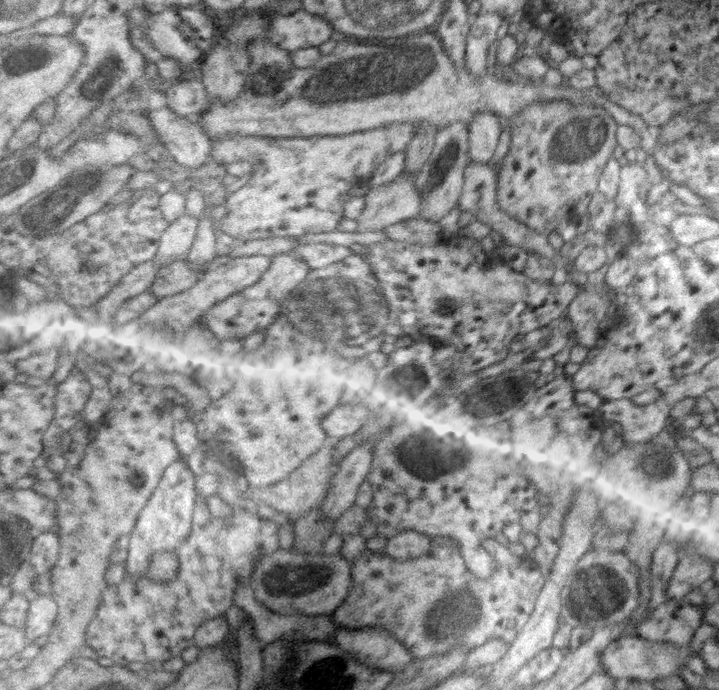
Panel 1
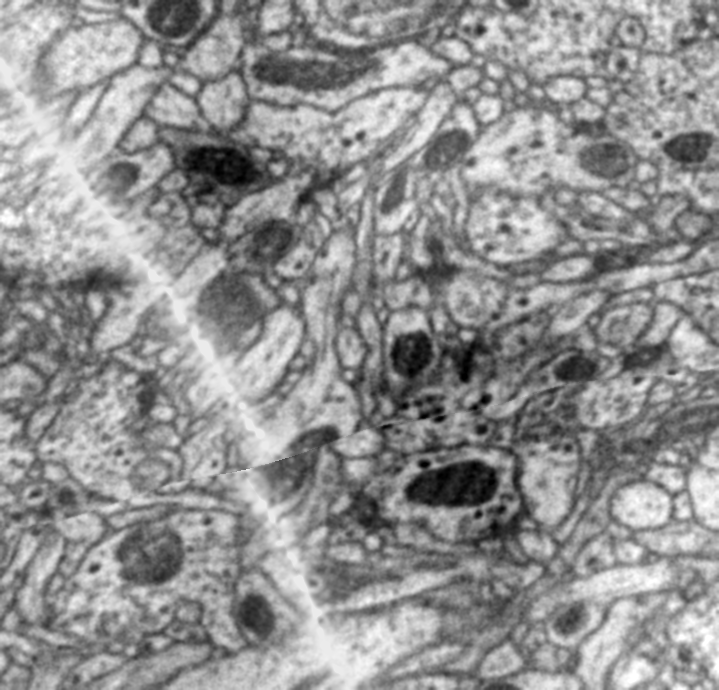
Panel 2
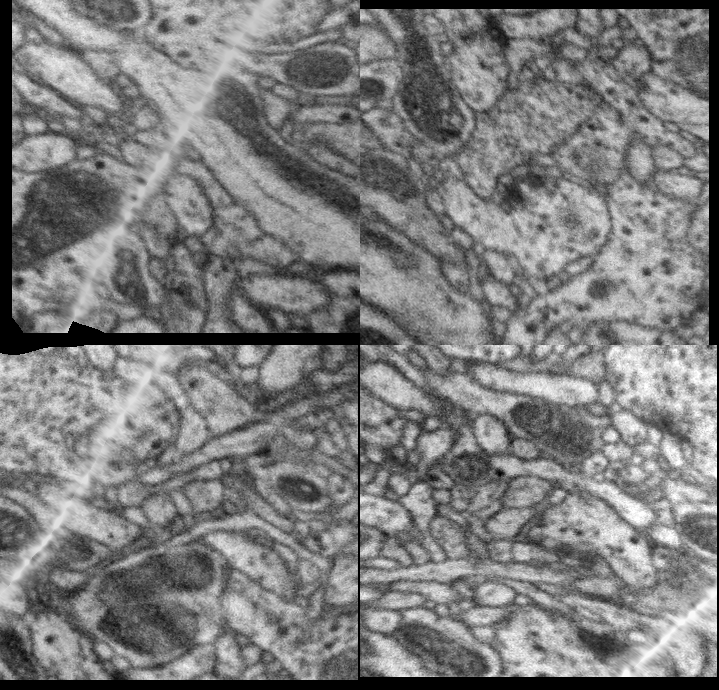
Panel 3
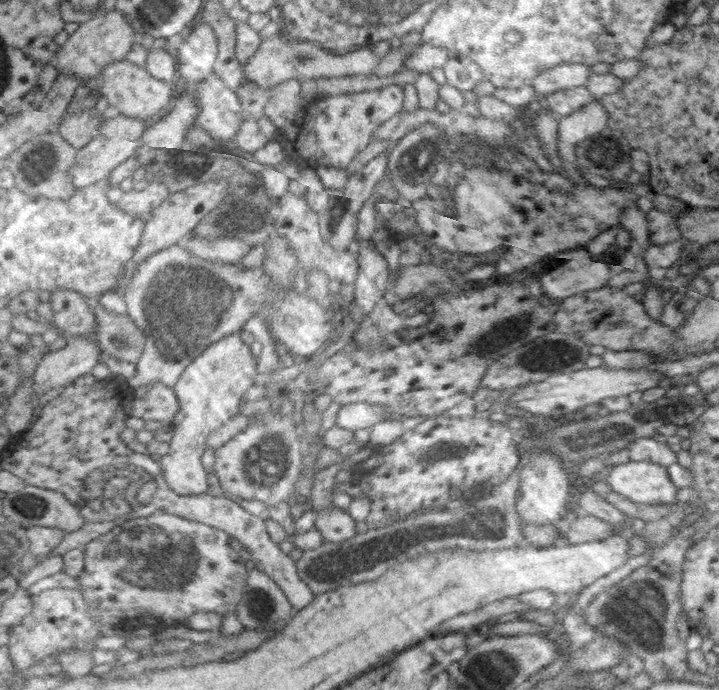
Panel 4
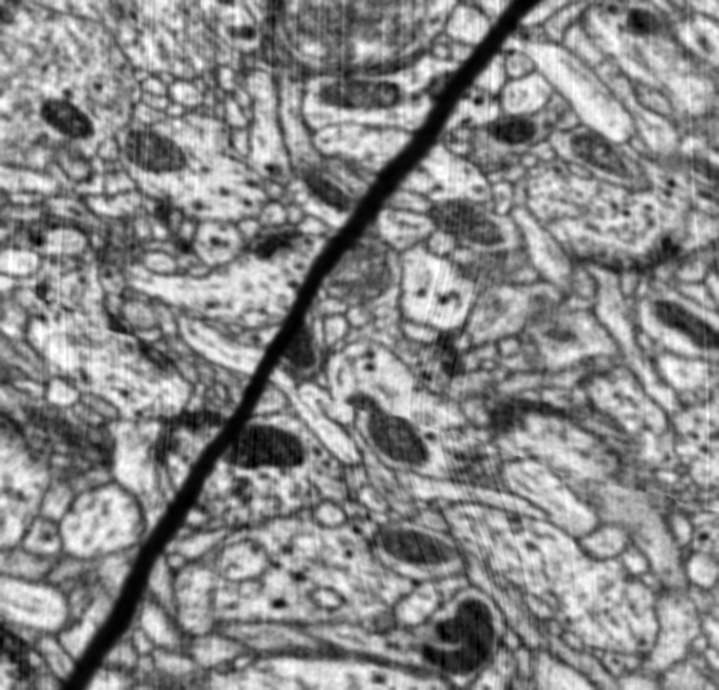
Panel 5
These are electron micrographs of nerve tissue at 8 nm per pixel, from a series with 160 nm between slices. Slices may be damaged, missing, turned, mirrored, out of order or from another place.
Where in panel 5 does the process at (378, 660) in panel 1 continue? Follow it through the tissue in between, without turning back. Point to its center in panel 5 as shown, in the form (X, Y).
(414, 611)

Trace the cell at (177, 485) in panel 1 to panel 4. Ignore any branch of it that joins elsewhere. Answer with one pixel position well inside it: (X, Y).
(212, 389)

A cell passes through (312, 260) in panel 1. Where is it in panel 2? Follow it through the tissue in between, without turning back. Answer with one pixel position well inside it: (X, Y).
(294, 264)

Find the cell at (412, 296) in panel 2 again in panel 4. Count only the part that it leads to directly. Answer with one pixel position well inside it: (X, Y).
(303, 231)

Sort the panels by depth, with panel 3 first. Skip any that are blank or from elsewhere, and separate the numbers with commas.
3, 4, 2, 5, 1

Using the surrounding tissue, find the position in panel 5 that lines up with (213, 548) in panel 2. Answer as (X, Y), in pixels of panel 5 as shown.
(498, 545)

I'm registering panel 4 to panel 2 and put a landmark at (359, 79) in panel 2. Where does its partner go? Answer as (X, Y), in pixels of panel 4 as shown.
(340, 68)

